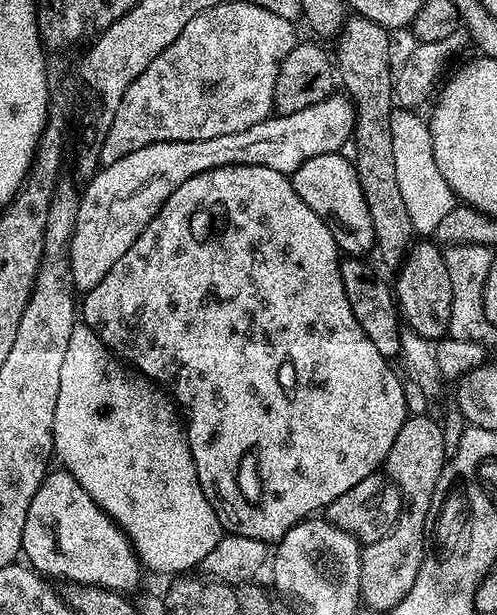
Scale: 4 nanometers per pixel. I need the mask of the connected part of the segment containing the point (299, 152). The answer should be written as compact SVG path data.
M334 95L319 103L311 103L311 107L303 107L303 111L270 115L264 121L247 127L247 131L231 131L231 135L215 135L215 139L195 139L194 141L160 141L147 147L139 147L139 151L131 151L131 155L123 155L115 163L98 168L92 174L89 186L81 193L79 215L75 219L75 235L71 235L69 244L69 266L73 276L73 284L78 290L88 291L99 282L127 255L131 243L139 239L139 235L155 219L155 215L167 203L167 199L187 179L199 175L203 171L211 171L215 167L228 165L254 165L255 167L271 167L271 171L279 171L292 175L307 159L315 159L315 155L341 153L344 145L350 144L354 136L355 108L348 96Z

